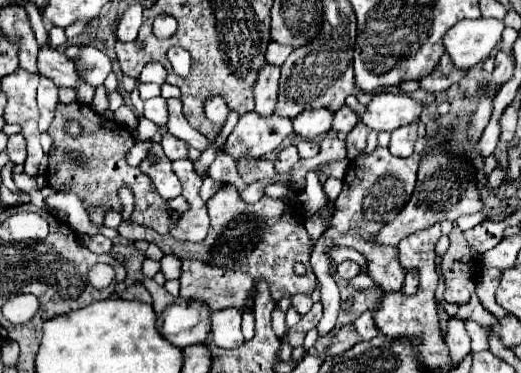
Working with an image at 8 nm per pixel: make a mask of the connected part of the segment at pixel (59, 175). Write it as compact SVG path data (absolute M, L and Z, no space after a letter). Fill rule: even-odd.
M58 103L56 117L54 117L54 121L48 129L48 135L52 137L52 149L48 153L46 179L48 179L48 185L56 193L68 193L68 191L76 193L86 211L90 207L100 207L104 213L108 213L108 211L124 213L118 191L122 187L128 187L134 195L134 211L132 211L128 221L138 223L138 225L146 225L146 227L154 229L160 235L168 233L170 225L176 219L174 211L166 205L166 201L162 197L158 197L150 191L150 185L152 185L150 177L140 173L140 169L130 167L126 163L126 153L134 145L132 133L128 129L124 129L114 119L104 119L104 117L96 115L86 105L80 105L80 103L62 105L62 103ZM66 119L78 119L84 133L76 139L68 137L66 131L62 129Z

